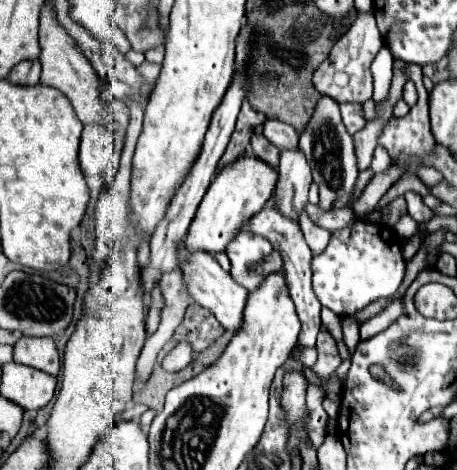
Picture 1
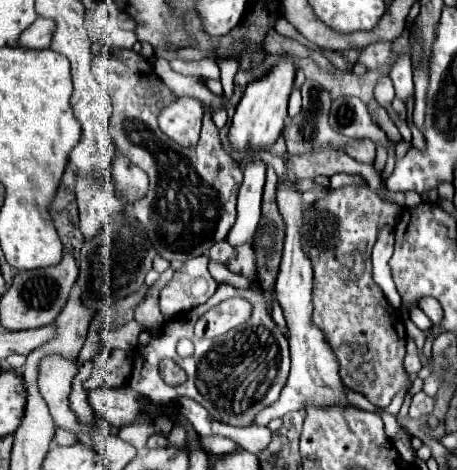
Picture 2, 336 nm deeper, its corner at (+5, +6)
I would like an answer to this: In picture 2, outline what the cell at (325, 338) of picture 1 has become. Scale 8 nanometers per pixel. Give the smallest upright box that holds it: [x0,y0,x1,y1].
[303,184,411,408]

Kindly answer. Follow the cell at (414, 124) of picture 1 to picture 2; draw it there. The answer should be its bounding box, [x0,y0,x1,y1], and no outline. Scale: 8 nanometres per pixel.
[389,56,415,102]

